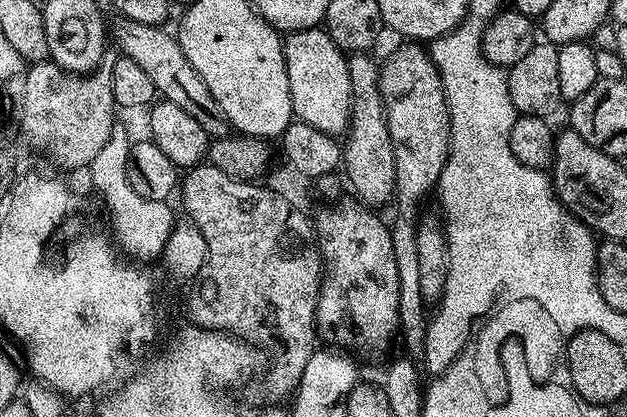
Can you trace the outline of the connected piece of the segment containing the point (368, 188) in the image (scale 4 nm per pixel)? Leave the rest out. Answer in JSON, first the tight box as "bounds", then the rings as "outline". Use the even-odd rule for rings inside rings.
{"bounds":[343,52,397,207],"outline":[[[368,52],[354,53],[348,58],[347,75],[351,79],[351,99],[349,100],[349,127],[343,137],[343,173],[353,188],[352,196],[366,207],[378,207],[394,200],[397,192],[395,179],[395,155],[393,141],[389,138],[389,128],[385,122],[385,109],[381,105],[379,79],[381,78],[378,62],[369,58]]]}

